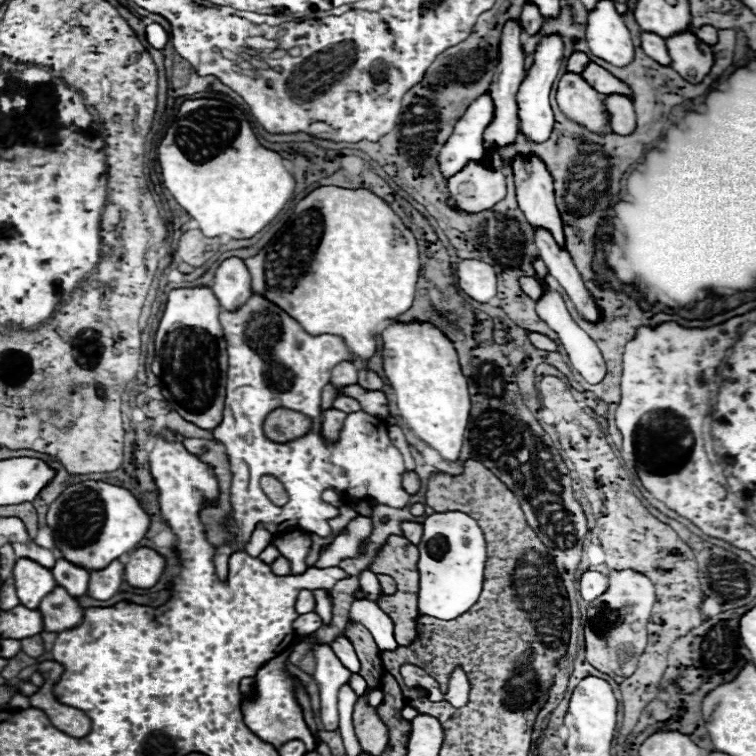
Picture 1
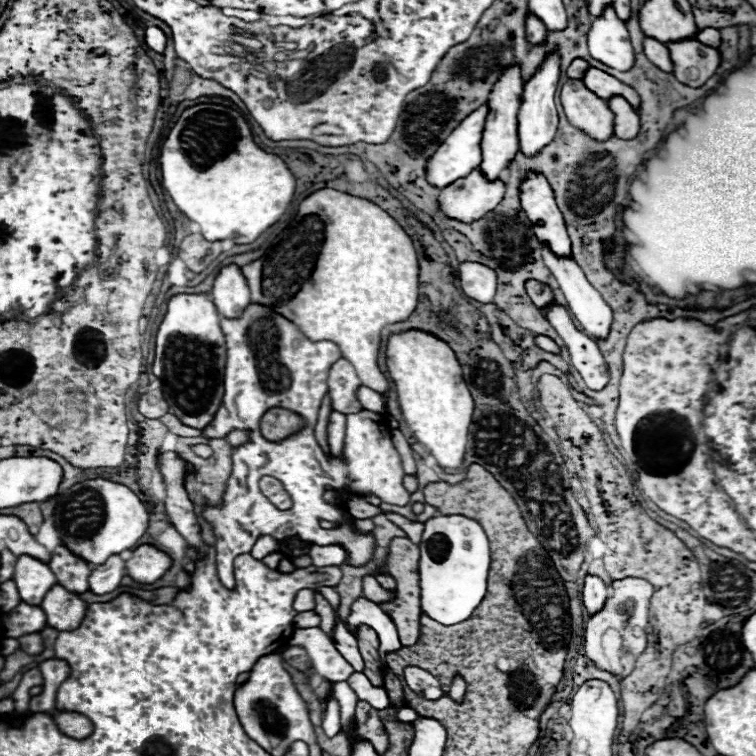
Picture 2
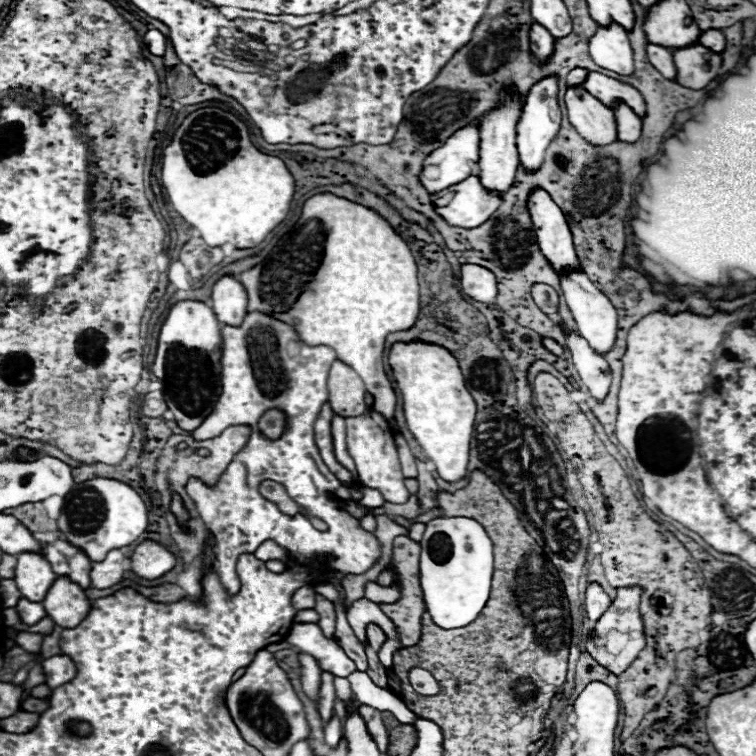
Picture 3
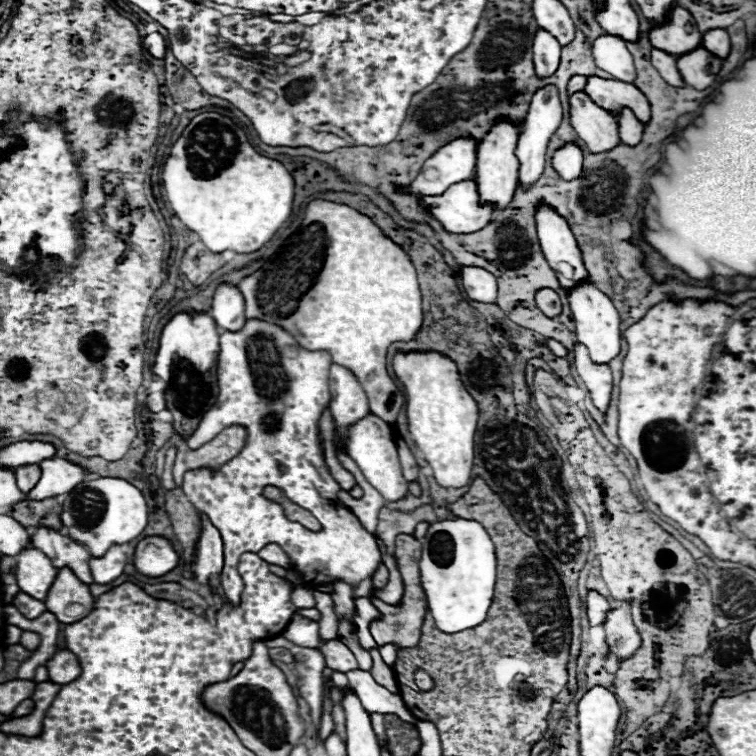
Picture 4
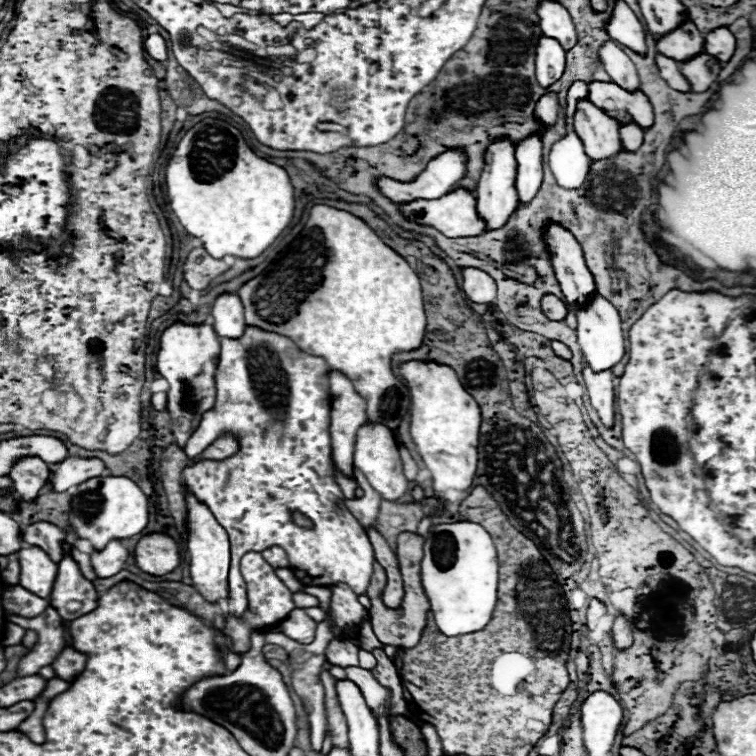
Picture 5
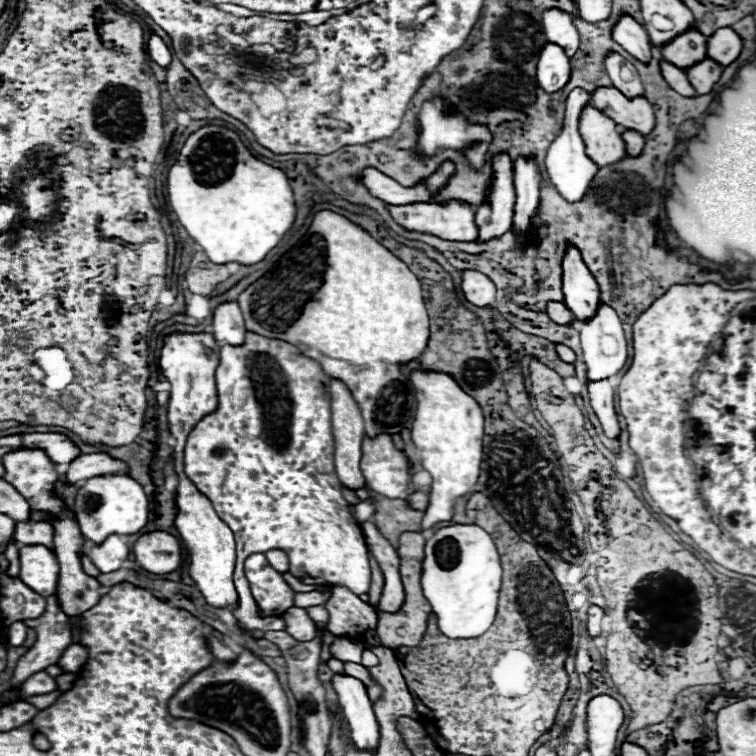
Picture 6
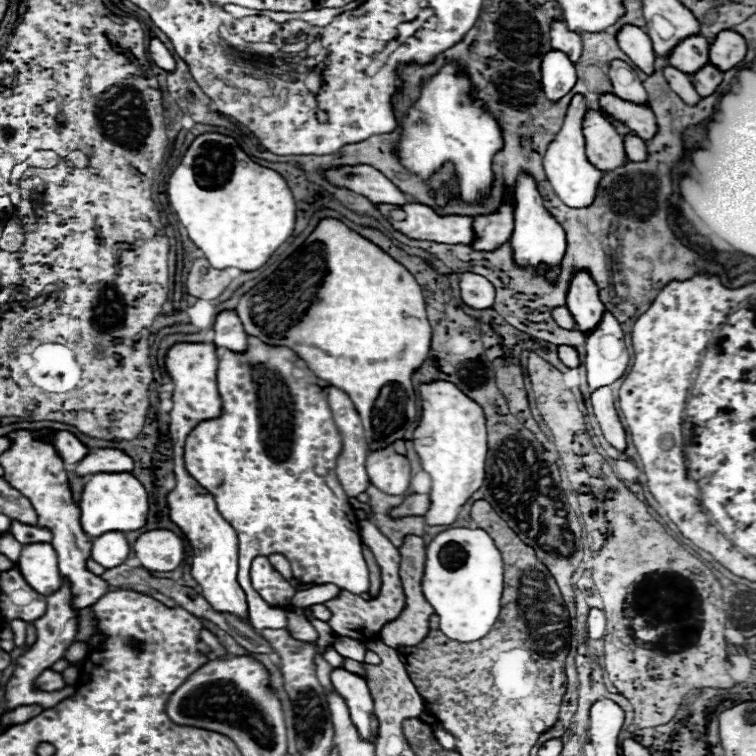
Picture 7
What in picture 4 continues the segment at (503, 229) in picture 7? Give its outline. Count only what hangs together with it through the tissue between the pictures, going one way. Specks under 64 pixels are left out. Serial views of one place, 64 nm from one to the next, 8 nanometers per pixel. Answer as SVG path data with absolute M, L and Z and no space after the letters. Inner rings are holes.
M496 120L492 130L478 144L476 182L478 182L480 200L496 204L496 210L506 208L510 204L514 188L518 184L520 162L516 158L516 142L518 142L518 128L516 128L516 124L508 122L508 120Z

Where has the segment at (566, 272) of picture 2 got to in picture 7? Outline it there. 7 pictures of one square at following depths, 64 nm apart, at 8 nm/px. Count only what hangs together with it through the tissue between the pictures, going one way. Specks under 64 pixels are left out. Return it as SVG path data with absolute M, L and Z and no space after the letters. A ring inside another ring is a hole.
M612 312L602 314L602 322L586 334L586 360L588 386L596 390L600 386L616 382L628 368L630 354L624 344L624 332Z

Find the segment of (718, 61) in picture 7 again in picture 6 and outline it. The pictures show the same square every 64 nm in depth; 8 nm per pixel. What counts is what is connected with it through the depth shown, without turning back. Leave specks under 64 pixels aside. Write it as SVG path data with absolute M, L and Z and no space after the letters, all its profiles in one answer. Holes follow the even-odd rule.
M724 28L724 30L716 30L716 34L708 36L706 48L708 48L706 54L710 58L714 58L714 62L728 66L740 56L742 40L732 28Z

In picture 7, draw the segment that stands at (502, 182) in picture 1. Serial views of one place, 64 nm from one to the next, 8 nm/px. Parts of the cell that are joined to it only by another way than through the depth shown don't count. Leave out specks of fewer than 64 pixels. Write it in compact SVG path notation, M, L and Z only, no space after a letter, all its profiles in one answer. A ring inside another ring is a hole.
M378 204L378 210L390 220L390 224L416 240L434 240L444 244L470 244L472 220L470 216L440 216L426 204Z

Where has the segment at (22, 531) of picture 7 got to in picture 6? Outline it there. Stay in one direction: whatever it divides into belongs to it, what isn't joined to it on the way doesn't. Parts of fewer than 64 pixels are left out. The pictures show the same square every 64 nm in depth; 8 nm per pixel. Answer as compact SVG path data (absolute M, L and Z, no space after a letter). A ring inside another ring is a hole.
M18 522L14 538L24 546L42 544L54 552L54 526L50 522Z

